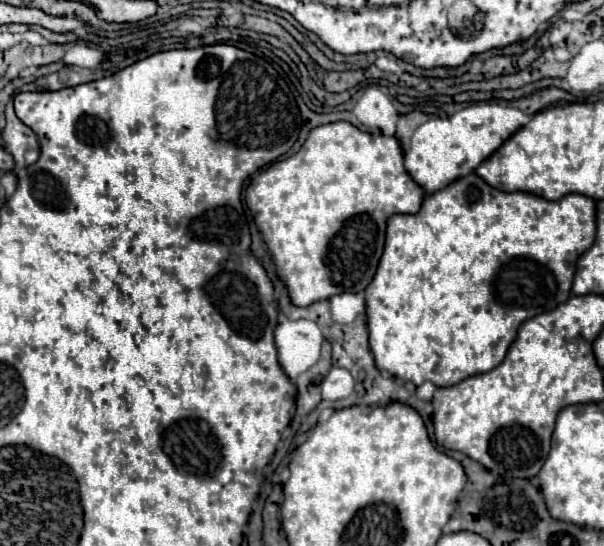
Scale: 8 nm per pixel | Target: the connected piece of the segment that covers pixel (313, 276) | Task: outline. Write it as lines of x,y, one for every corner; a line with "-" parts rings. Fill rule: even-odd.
332,122
314,128
294,156
270,164
246,188
246,204
296,306
310,306
342,292
366,290
384,252
386,220
394,214
416,214
422,202
424,190
406,172
398,138
374,136
350,122

